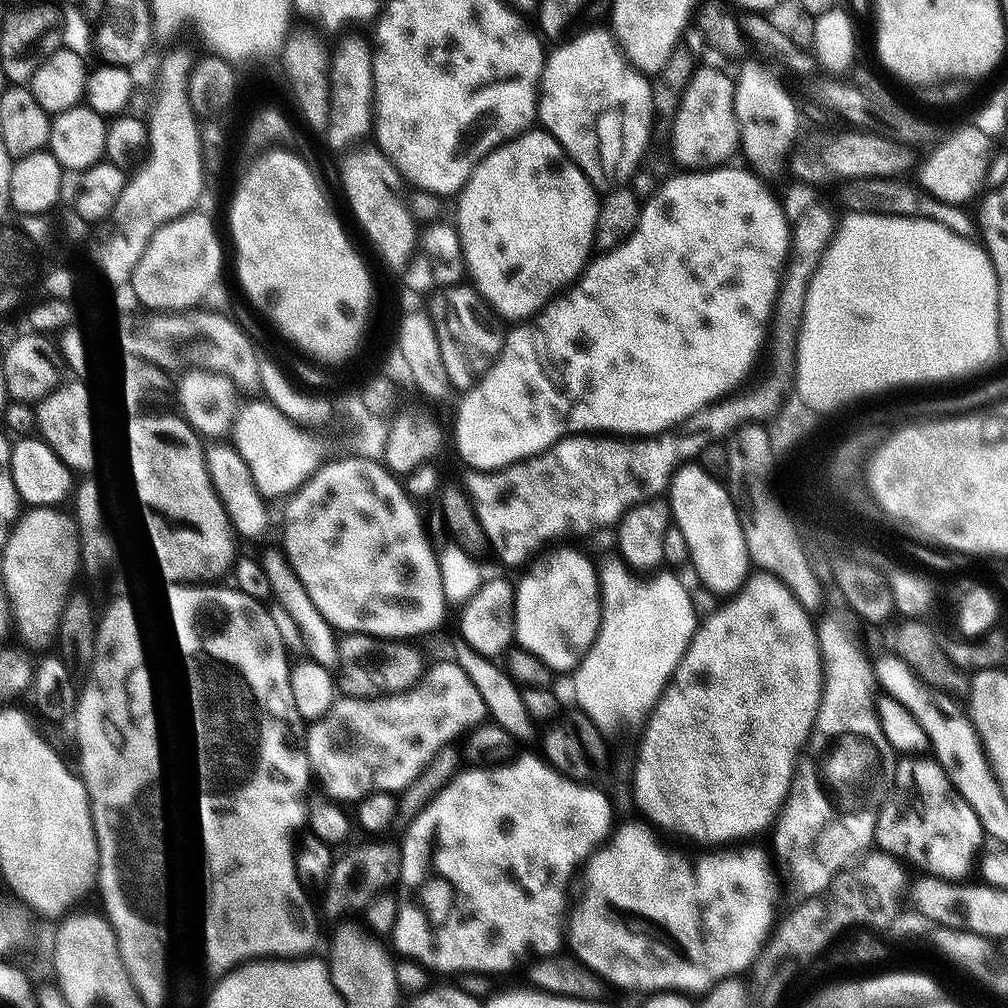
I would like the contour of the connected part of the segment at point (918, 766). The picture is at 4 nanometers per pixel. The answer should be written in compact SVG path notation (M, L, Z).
M908 754L897 759L896 773L892 779L892 790L880 808L880 817L876 823L875 847L891 856L912 860L921 860L927 873L944 880L959 881L968 871L973 871L974 859L977 857L980 843L985 842L986 835L977 814L970 808L962 794L951 784L950 778L943 772L942 766L935 758L924 754Z

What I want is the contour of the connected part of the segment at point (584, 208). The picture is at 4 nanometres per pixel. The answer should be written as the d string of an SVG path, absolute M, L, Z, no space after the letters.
M529 130L521 132L519 136L513 136L511 140L505 140L498 148L492 149L487 156L481 156L475 161L468 183L458 193L460 205L456 208L456 220L454 227L460 233L460 246L462 258L466 268L472 271L471 283L477 293L506 319L508 322L523 322L539 313L540 309L552 299L553 296L564 291L583 273L590 257L594 252L596 243L596 223L598 222L598 210L600 209L601 197L597 189L588 181L580 167L566 154L564 147L558 143L548 132L543 130Z

